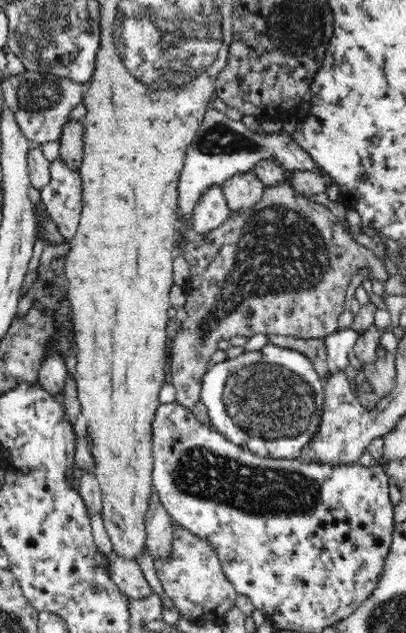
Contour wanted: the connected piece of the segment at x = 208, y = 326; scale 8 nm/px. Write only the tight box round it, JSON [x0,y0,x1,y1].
[171,180,387,412]

